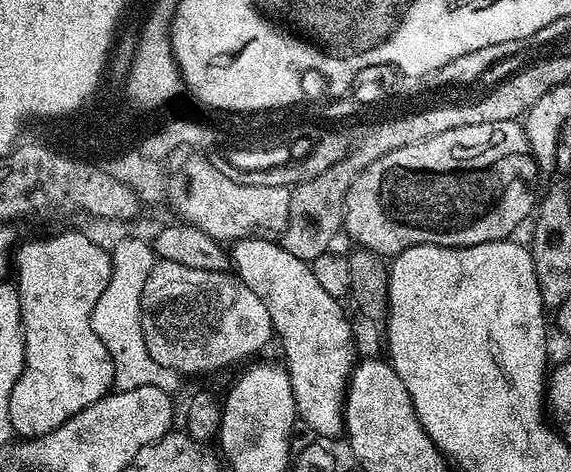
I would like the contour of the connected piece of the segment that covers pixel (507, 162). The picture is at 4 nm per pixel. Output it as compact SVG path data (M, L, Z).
M521 121L452 128L452 132L440 132L440 136L396 148L368 164L368 168L356 176L346 195L344 230L361 249L383 256L397 256L413 246L475 246L501 242L509 239L513 235L510 233L535 213L534 181L538 177L538 163L530 153L530 141L526 139Z

